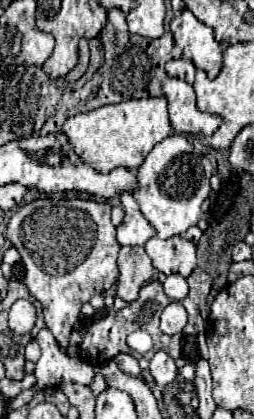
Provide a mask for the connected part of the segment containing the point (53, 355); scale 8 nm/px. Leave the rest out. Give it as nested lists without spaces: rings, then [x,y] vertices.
[[[42,329],[36,335],[36,341],[42,349],[42,357],[38,359],[36,371],[34,371],[36,387],[46,389],[46,387],[60,385],[62,381],[74,381],[80,385],[90,385],[90,381],[94,377],[90,363],[64,355],[58,349],[58,343],[56,343],[54,335],[50,333],[50,329]]]

